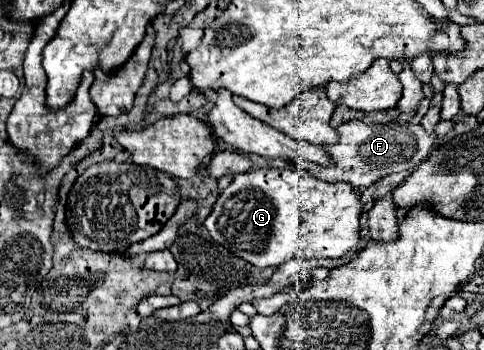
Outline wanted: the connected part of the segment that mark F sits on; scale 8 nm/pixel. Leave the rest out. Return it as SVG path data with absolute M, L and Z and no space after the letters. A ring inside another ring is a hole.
M352 119L338 127L338 135L340 135L340 141L324 149L334 159L336 167L344 167L348 171L346 175L354 189L370 187L382 177L398 173L398 171L410 171L412 167L416 167L420 161L424 161L430 155L436 141L434 133L426 133L422 125L412 125L408 121L366 125L358 119Z

